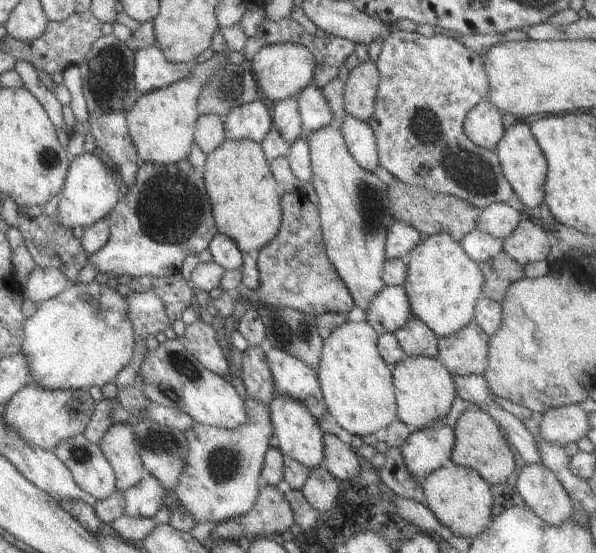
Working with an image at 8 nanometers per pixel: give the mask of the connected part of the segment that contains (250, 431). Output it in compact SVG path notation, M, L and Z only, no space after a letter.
M246 398L244 410L246 413L245 421L232 430L193 423L189 429L183 432L188 447L185 465L179 474L177 483L171 489L166 490L166 496L162 503L162 506L170 513L183 508L195 518L196 523L207 521L207 519L218 523L221 520L241 515L253 505L259 490L263 456L273 441L273 428L271 427L268 404L255 398Z

